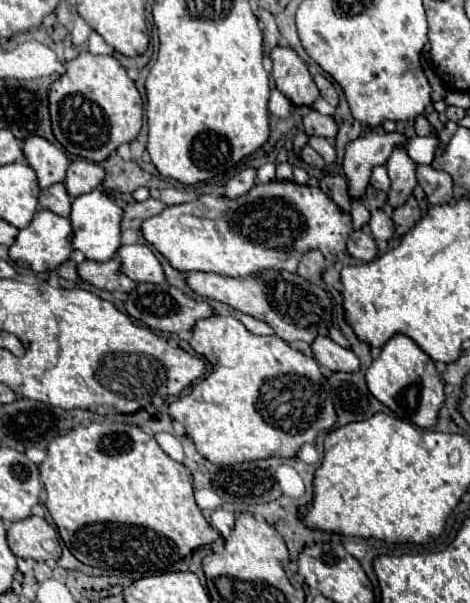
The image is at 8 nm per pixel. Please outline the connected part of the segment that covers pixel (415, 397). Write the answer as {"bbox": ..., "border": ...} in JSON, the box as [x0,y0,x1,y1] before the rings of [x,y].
{"bbox":[366,333,444,429],"border":[[[398,333],[384,343],[378,359],[366,371],[366,383],[370,393],[400,419],[424,429],[436,425],[438,411],[444,403],[444,381],[434,361],[410,337]]]}

